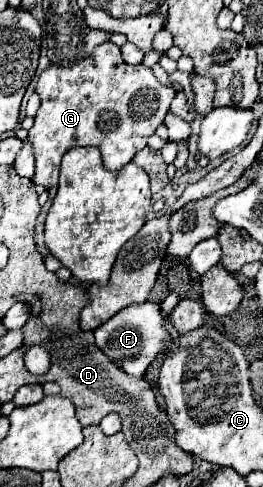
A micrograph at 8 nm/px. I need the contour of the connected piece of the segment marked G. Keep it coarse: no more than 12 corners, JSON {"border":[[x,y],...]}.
{"border":[[115,43],[47,67],[27,137],[31,181],[57,185],[61,157],[97,147],[127,165],[175,97]]}

